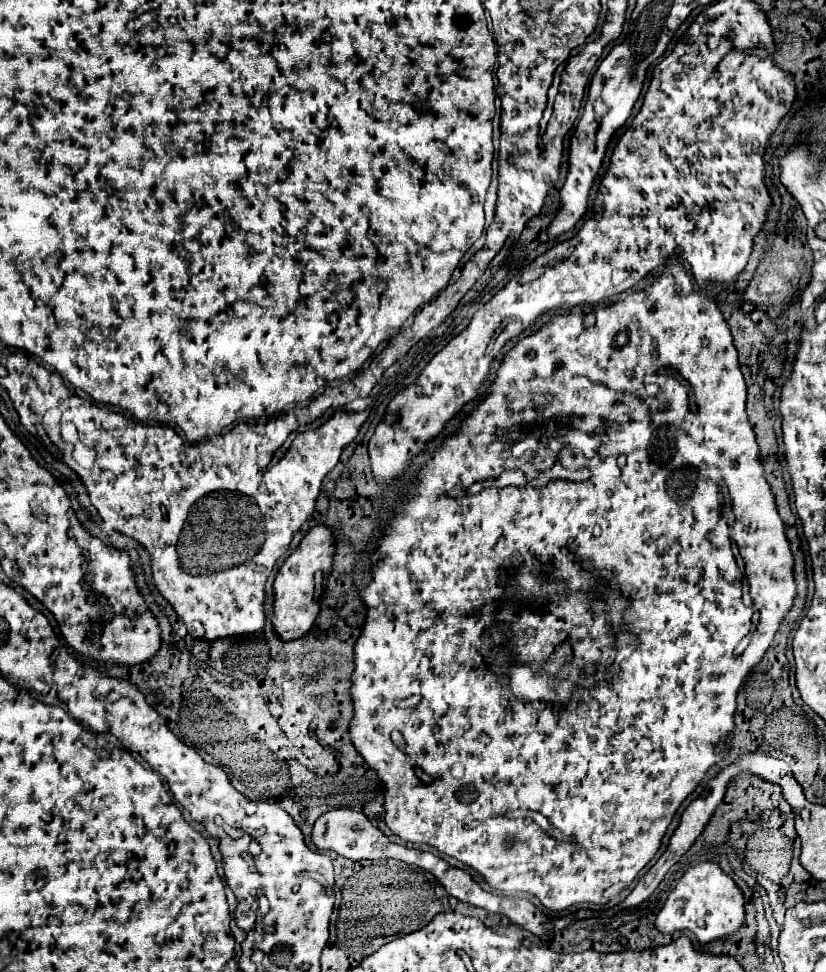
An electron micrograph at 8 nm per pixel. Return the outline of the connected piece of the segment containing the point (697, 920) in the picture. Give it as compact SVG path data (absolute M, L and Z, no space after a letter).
M699 863L691 867L677 883L673 893L667 897L663 909L657 915L655 927L663 935L673 935L675 931L689 931L699 943L709 943L717 937L735 933L745 925L745 897L741 889L733 883L729 875L721 871L717 863Z

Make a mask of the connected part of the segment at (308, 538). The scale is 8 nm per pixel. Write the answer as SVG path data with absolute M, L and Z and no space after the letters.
M317 525L313 527L299 543L299 547L285 559L283 567L279 569L275 583L273 583L273 591L275 591L275 601L273 601L273 629L277 631L277 635L285 641L293 641L299 639L301 635L305 635L313 623L315 617L319 613L319 603L313 597L313 575L317 571L329 573L331 571L331 563L333 563L333 535L325 525Z

